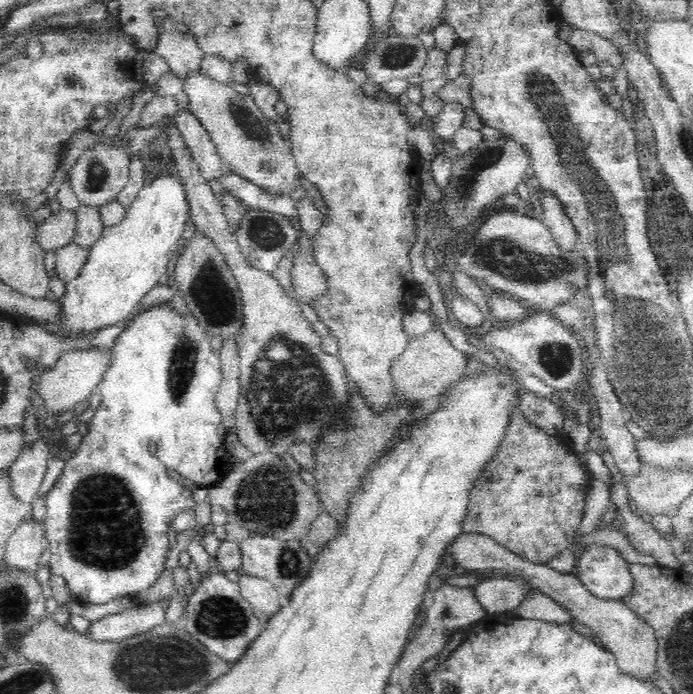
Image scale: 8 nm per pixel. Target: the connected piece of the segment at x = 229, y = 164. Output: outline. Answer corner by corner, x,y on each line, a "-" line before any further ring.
198,67
188,71
182,90
188,96
192,114
204,125
217,146
218,154
230,172
266,187
272,193
292,195
300,186
302,174
286,140
273,121
262,115
252,96
236,92
230,83
214,79

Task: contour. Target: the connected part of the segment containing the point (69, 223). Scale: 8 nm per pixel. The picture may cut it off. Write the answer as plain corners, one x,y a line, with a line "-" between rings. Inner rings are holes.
56,209
42,224
38,224
36,239
44,252
56,250
74,241
76,213
66,209

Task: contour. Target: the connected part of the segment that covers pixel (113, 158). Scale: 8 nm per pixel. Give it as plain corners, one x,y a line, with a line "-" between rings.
100,124
96,129
89,129
96,133
96,144
92,148
86,148
78,158
76,163
66,173
66,182
70,184
72,192
79,198
80,203
86,203
94,206
117,201
119,192
124,190
127,182
130,180
130,157
124,148
117,143
110,142
110,138
102,131

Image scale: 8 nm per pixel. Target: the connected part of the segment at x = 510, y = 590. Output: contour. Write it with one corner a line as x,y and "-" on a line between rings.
506,576
504,578
482,579
474,592
488,615
502,614
524,604
526,596
535,588
525,579

